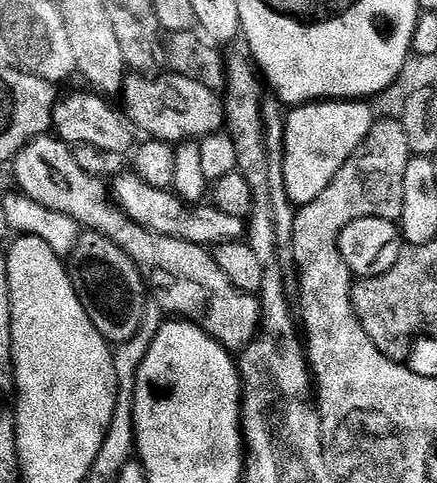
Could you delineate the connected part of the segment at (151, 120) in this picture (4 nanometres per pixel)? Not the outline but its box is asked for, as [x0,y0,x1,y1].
[120,73,226,145]

